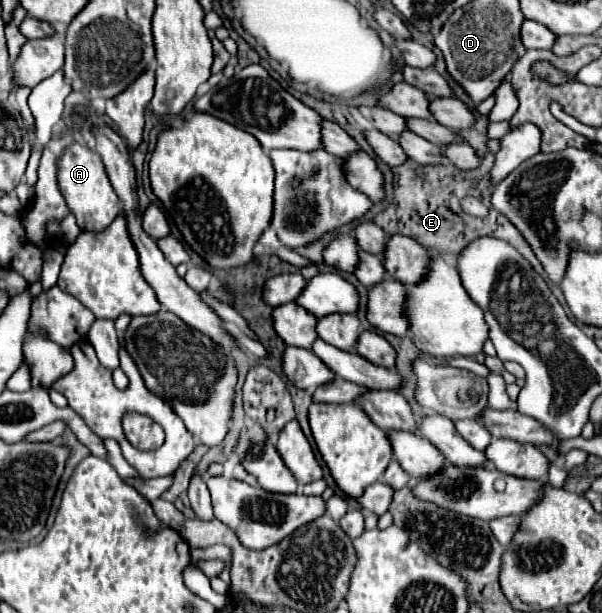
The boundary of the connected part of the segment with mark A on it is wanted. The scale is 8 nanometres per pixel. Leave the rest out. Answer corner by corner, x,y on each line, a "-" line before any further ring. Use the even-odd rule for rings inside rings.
74,141
62,151
62,155
58,157
58,185
68,203
70,213
76,217
78,227
82,231
100,233
122,213
120,199
116,197
116,193
108,181
100,155
86,145
80,145

